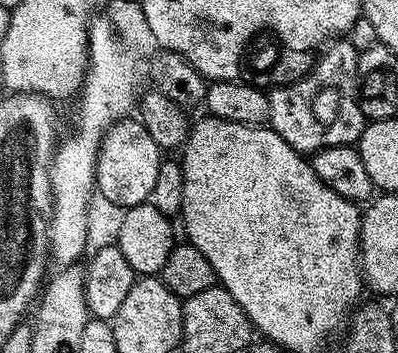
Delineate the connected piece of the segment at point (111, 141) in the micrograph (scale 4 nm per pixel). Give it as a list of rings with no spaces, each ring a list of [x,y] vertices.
[[[127,116],[119,122],[113,122],[108,132],[103,134],[96,160],[94,185],[99,195],[103,194],[114,206],[129,208],[149,203],[150,193],[156,185],[156,176],[160,173],[160,164],[164,154],[151,133],[137,117]]]

